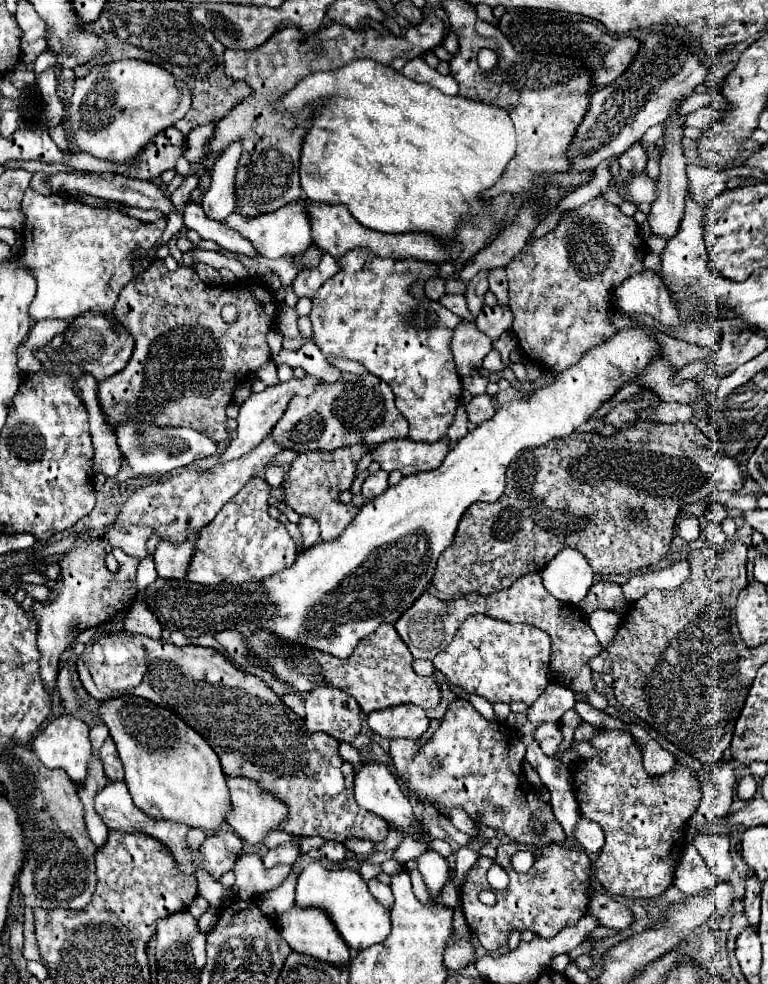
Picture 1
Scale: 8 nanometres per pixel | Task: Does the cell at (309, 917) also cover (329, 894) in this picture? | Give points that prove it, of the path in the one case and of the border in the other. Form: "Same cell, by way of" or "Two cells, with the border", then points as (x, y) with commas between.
Two cells, with the border (296, 905), (301, 908), (320, 908), (327, 914), (329, 920), (333, 923), (334, 929), (337, 929), (345, 944), (350, 948)

